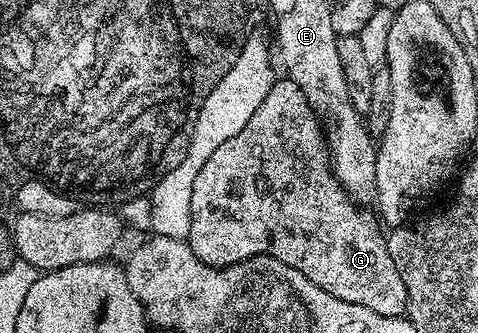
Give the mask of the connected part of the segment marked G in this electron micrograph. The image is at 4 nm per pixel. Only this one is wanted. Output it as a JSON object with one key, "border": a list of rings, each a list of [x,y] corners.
{"border":[[[278,77],[275,78],[272,89],[268,89],[268,97],[260,101],[260,109],[256,109],[256,113],[248,117],[248,125],[244,125],[244,129],[240,129],[236,137],[228,137],[228,141],[224,141],[224,145],[220,145],[220,149],[216,149],[216,153],[212,153],[212,157],[208,157],[204,165],[200,165],[200,173],[196,173],[196,182],[192,185],[192,229],[188,242],[195,257],[210,267],[227,267],[244,261],[251,255],[270,255],[276,261],[284,261],[284,265],[304,273],[308,281],[320,285],[324,293],[332,293],[332,297],[340,301],[352,301],[352,305],[364,305],[364,309],[372,309],[372,313],[380,313],[384,317],[405,316],[410,305],[408,289],[404,289],[400,269],[396,269],[396,261],[392,261],[392,253],[388,253],[386,248],[386,235],[379,216],[373,210],[372,212],[366,210],[370,209],[359,206],[338,183],[338,178],[332,170],[323,124],[314,108],[310,106],[310,102],[306,100],[300,85],[292,82],[289,77]]]}

